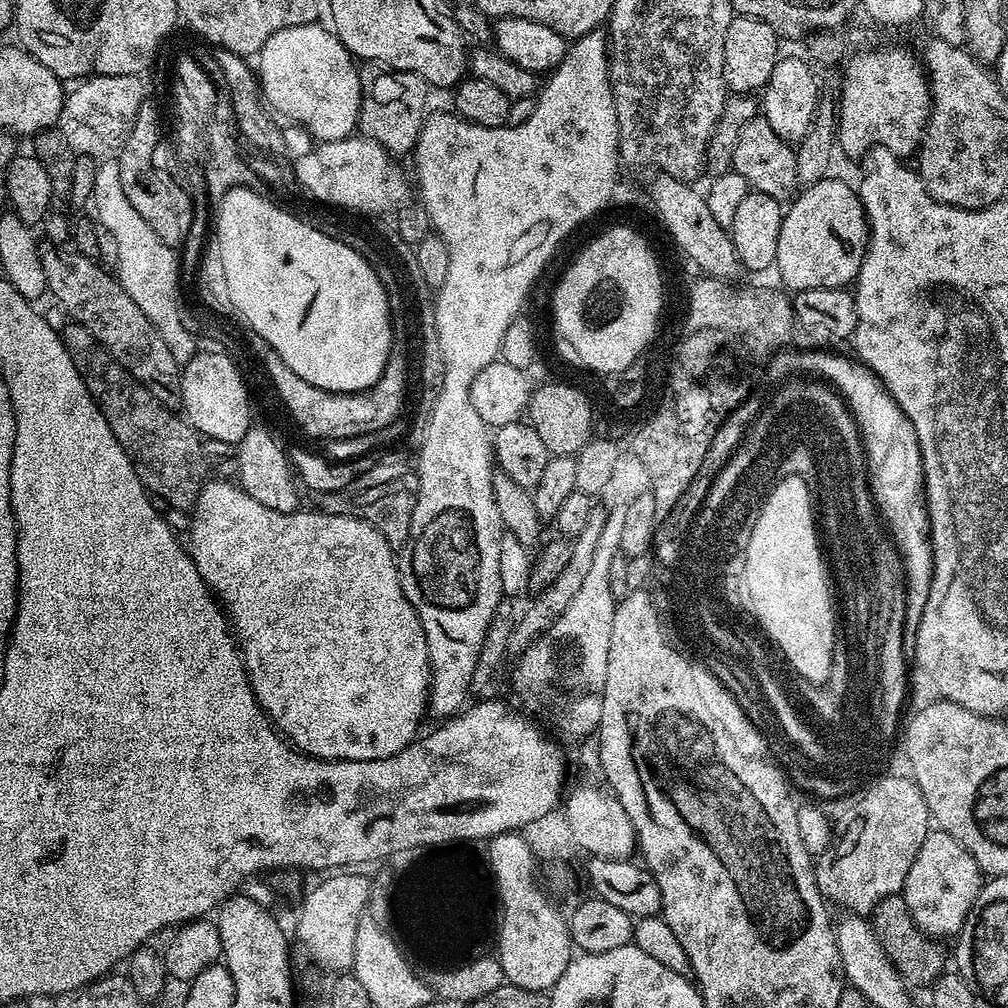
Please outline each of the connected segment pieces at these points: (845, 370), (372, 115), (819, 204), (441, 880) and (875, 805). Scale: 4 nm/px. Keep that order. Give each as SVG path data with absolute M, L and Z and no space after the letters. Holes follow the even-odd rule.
M822 348L795 351L788 356L788 368L794 372L792 374L819 378L843 397L852 412L863 441L872 498L904 560L904 580L912 580L914 592L926 592L934 574L932 531L928 525L928 502L924 494L924 463L918 434L914 434L910 418L906 418L886 386L859 359L851 355L839 356L836 353L839 351Z
M380 70L377 76L363 81L360 93L360 122L363 135L381 144L388 155L401 158L413 151L416 139L424 128L428 108L430 85L413 72ZM425 111L425 112L424 112Z
M825 178L805 187L784 212L774 268L780 271L783 287L792 288L793 293L851 285L864 261L864 251L868 248L868 219L860 193L846 181L832 179Z
M428 850L417 855L420 857L413 862L412 868L406 869L400 880L393 882L391 891L386 890L386 922L391 927L396 927L395 935L405 945L408 943L414 951L421 952L426 959L433 960L436 964L464 964L467 960L472 960L461 968L448 968L430 980L431 989L439 999L468 1006L472 1001L498 990L498 986L506 981L499 959L492 954L484 956L493 951L498 935L498 920L494 915L493 881L486 875L485 865L481 861L480 865L474 857L452 851L456 850Z
M903 780L884 781L843 819L843 823L834 824L828 848L819 854L814 864L816 885L820 888L821 896L833 905L841 904L845 913L872 913L887 896L903 893L906 874L910 874L910 866L914 866L914 858L918 858L918 850L922 850L922 842L928 837L929 831L930 817L922 790L912 788Z

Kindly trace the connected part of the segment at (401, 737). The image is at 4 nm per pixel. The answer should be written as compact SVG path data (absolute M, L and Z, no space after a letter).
M212 478L201 488L196 507L191 509L192 544L190 555L198 574L208 584L208 589L222 605L232 635L244 658L244 669L268 719L303 755L317 756L320 760L381 760L398 754L406 745L417 739L421 731L420 719L428 712L428 693L432 683L432 669L428 666L428 647L422 622L410 606L402 590L400 568L396 564L397 553L373 524L353 516L331 516L319 510L304 512L279 512L254 502L239 483L228 478Z

